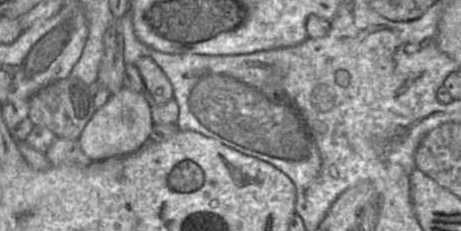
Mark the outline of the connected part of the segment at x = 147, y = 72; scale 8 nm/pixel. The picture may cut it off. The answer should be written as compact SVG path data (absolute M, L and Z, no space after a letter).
M149 56L135 64L144 84L144 96L150 108L166 104L173 98L173 87L163 70Z

